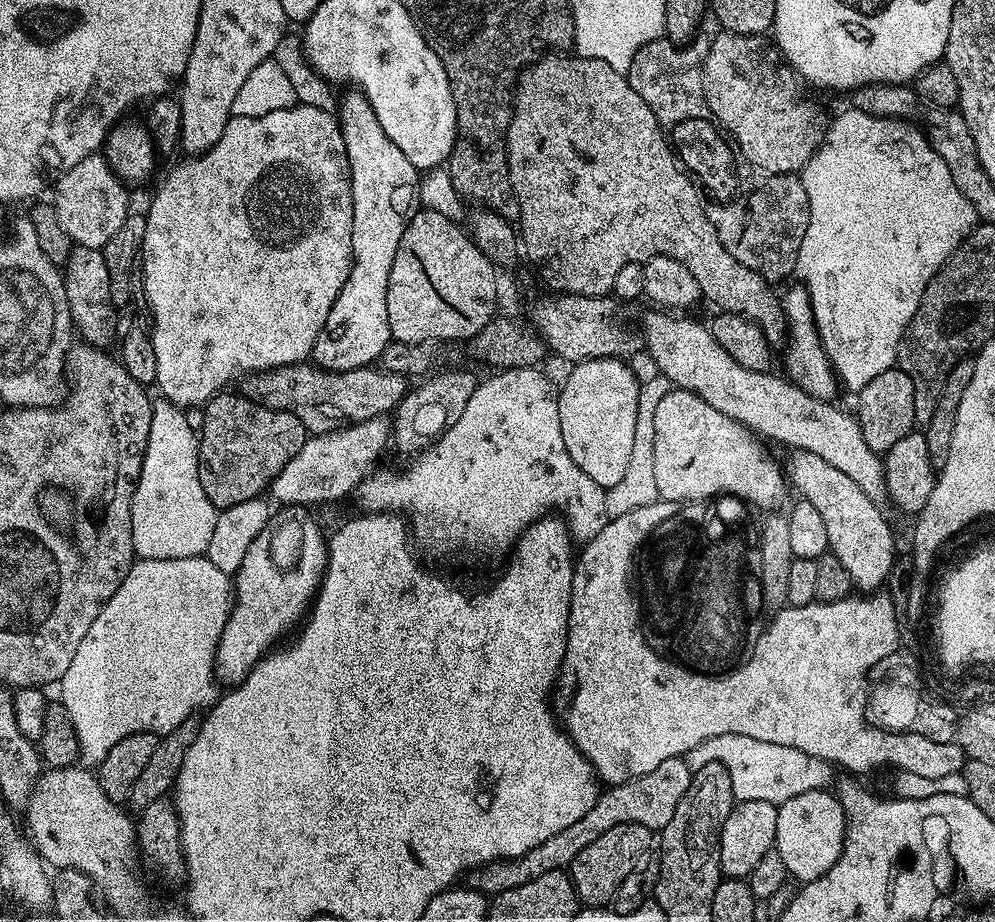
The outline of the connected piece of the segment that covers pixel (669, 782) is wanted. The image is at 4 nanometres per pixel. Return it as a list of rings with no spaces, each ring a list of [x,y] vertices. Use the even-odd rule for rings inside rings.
[[[675,756],[662,762],[662,765],[652,770],[650,774],[622,784],[611,785],[604,790],[606,792],[601,791],[597,795],[594,806],[582,818],[573,825],[566,826],[553,837],[546,838],[546,841],[536,846],[534,850],[527,851],[518,859],[492,861],[488,865],[473,869],[468,876],[469,887],[485,896],[493,896],[533,881],[541,874],[567,869],[586,846],[590,846],[599,835],[613,829],[614,826],[636,824],[644,825],[653,832],[663,831],[673,818],[674,811],[681,802],[682,795],[689,789],[691,781],[692,772],[687,761],[683,757]]]

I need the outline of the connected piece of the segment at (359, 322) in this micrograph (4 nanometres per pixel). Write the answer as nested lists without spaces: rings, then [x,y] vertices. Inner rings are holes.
[[[351,91],[340,100],[338,119],[341,123],[342,142],[346,142],[346,154],[350,162],[352,179],[354,202],[354,230],[350,233],[352,269],[350,278],[346,278],[346,286],[342,286],[338,298],[334,298],[334,306],[330,306],[326,326],[322,334],[318,334],[318,342],[312,347],[315,363],[331,372],[375,365],[392,340],[390,322],[386,314],[386,290],[390,282],[390,266],[394,266],[394,254],[398,254],[398,242],[402,242],[402,234],[406,234],[406,226],[410,226],[414,214],[421,207],[421,173],[410,162],[410,158],[406,158],[406,154],[402,154],[402,150],[398,150],[398,146],[394,146],[394,142],[386,138],[386,130],[378,126],[378,118],[363,92]]]

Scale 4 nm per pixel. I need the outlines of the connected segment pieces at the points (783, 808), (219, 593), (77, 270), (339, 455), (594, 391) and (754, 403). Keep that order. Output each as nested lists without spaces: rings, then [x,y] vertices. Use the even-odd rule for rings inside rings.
[[[831,791],[807,792],[790,798],[778,807],[778,830],[775,848],[786,864],[786,870],[793,881],[807,882],[822,878],[844,849],[844,826],[846,813],[840,805],[839,795]]]
[[[207,555],[166,558],[165,560],[137,559],[133,563],[130,574],[126,574],[122,586],[118,586],[118,590],[114,590],[112,597],[100,608],[98,618],[94,618],[90,630],[86,630],[86,638],[82,638],[82,642],[78,642],[78,650],[74,650],[74,662],[70,662],[70,670],[66,670],[64,677],[58,681],[58,689],[60,688],[58,702],[64,707],[66,714],[70,714],[70,722],[74,724],[74,734],[78,736],[78,746],[80,747],[79,763],[81,765],[98,766],[102,762],[102,758],[106,758],[106,754],[110,754],[110,746],[122,742],[122,738],[139,732],[155,732],[157,734],[169,732],[182,726],[182,722],[186,722],[188,716],[199,713],[216,703],[218,699],[216,647],[222,638],[222,630],[232,613],[233,603],[233,577],[227,572],[218,570],[218,566],[214,566],[214,562],[210,562]]]
[[[81,244],[75,245],[70,250],[70,258],[62,265],[62,271],[64,273],[64,285],[66,286],[66,302],[70,306],[72,322],[79,339],[83,343],[91,344],[93,348],[107,349],[109,347],[107,344],[112,339],[115,341],[118,336],[118,328],[116,332],[118,306],[113,302],[110,294],[110,270],[106,270],[106,258],[103,251]]]
[[[375,416],[366,418],[366,422],[348,424],[334,432],[309,435],[302,450],[298,450],[298,454],[294,454],[294,458],[290,458],[290,462],[286,462],[286,466],[282,466],[280,473],[272,479],[271,499],[276,499],[280,506],[313,506],[312,504],[332,504],[343,496],[351,497],[365,476],[373,471],[372,463],[383,452],[384,446],[387,443],[389,445],[391,434],[391,419],[388,416]]]
[[[614,356],[584,360],[571,369],[572,373],[565,378],[564,385],[561,383],[558,388],[558,422],[562,426],[562,442],[566,442],[566,450],[570,458],[578,462],[578,467],[605,489],[621,481],[631,460],[630,450],[633,449],[641,381],[636,380],[635,374],[624,364],[627,363],[623,359]]]
[[[664,310],[652,311],[656,312],[648,312],[644,316],[642,340],[646,352],[648,348],[649,354],[656,359],[655,371],[668,378],[673,386],[693,392],[714,410],[726,414],[726,418],[737,420],[765,441],[777,440],[780,444],[789,444],[789,449],[826,458],[830,466],[838,466],[842,474],[850,474],[851,480],[864,491],[866,498],[876,504],[883,505],[888,500],[881,453],[866,446],[860,423],[851,411],[843,412],[835,408],[835,403],[806,394],[806,390],[783,375],[775,376],[775,371],[754,372],[738,366],[738,362],[734,362],[734,358],[718,346],[707,323],[679,320],[676,317],[679,315]]]

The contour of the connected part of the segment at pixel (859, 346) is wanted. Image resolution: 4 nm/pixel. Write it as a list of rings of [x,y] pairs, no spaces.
[[[851,106],[845,108],[845,112],[838,113],[829,123],[828,130],[824,133],[824,141],[799,173],[806,190],[806,198],[810,202],[810,226],[806,226],[806,238],[802,238],[802,246],[798,250],[795,275],[800,276],[799,283],[810,294],[814,322],[818,326],[820,341],[830,358],[832,369],[836,372],[837,381],[843,387],[845,384],[852,394],[858,394],[862,386],[867,386],[872,379],[878,378],[878,374],[890,370],[896,364],[896,347],[900,345],[905,330],[910,326],[922,302],[926,286],[930,286],[934,274],[938,274],[938,270],[947,262],[950,254],[954,254],[954,250],[958,250],[960,243],[971,234],[978,223],[978,217],[966,194],[962,194],[962,190],[954,186],[954,178],[950,178],[946,162],[938,158],[938,154],[930,146],[928,137],[917,125],[915,128],[914,125],[907,124],[907,119],[904,118],[875,116]]]

